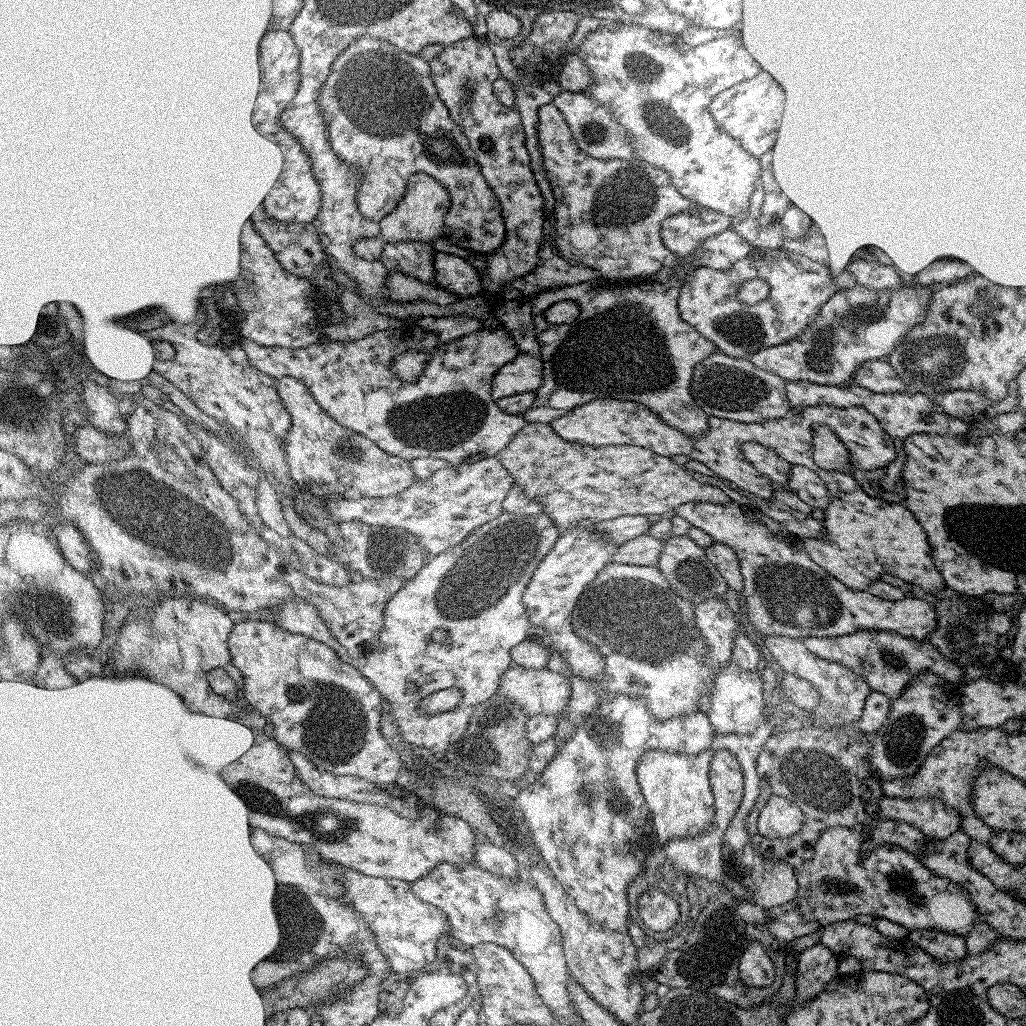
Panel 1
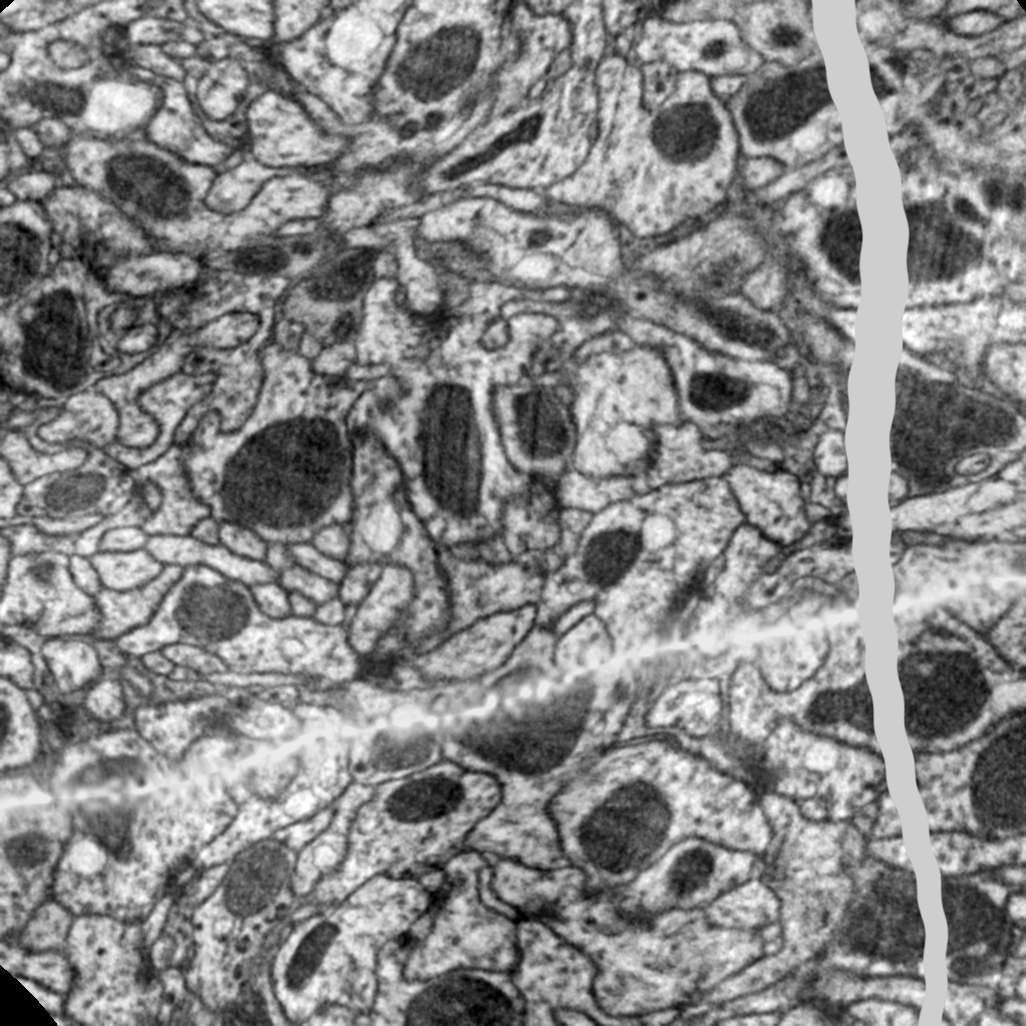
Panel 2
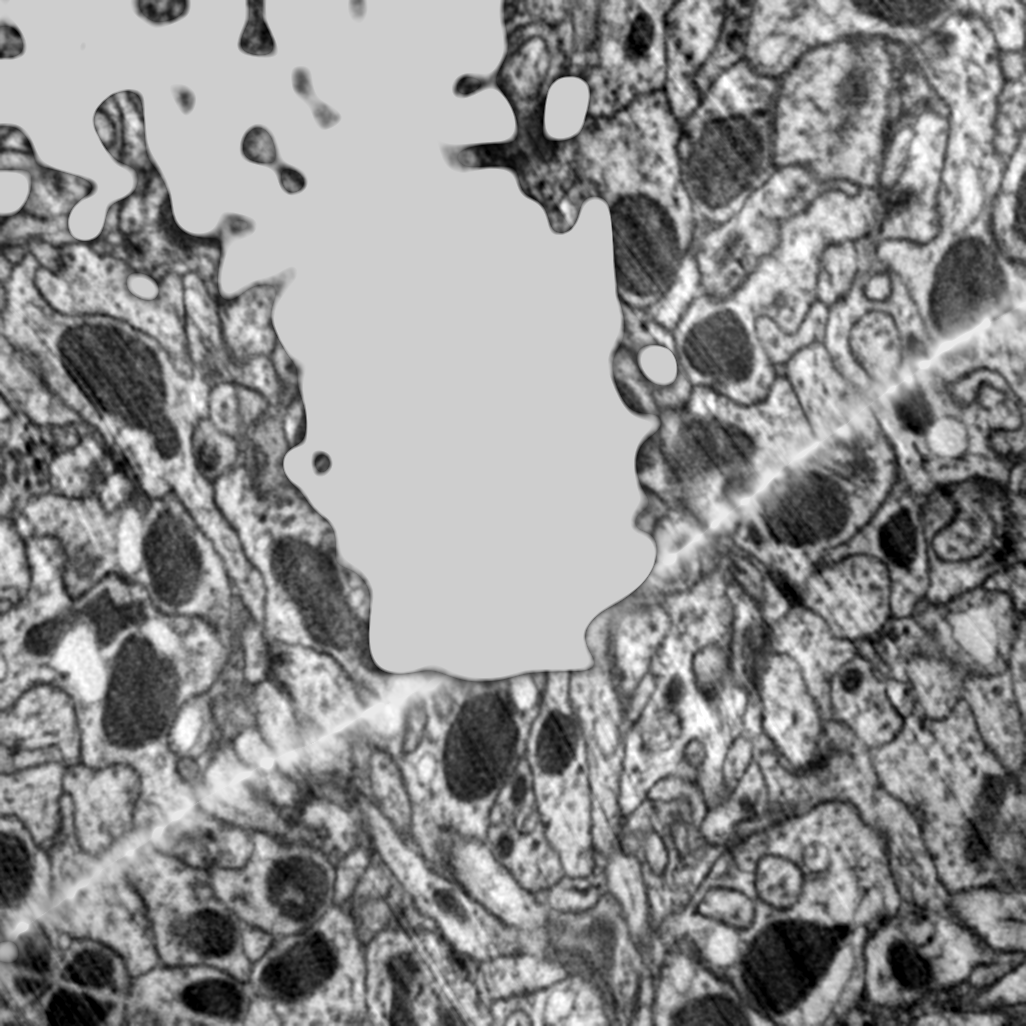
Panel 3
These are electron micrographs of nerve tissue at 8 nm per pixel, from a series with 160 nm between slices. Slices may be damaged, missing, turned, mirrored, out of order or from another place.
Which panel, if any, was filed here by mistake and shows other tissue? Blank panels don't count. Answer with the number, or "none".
none

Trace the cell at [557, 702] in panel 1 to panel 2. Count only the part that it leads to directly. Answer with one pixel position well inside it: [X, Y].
[334, 359]

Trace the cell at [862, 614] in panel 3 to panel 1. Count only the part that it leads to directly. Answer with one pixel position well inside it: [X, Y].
[609, 211]

